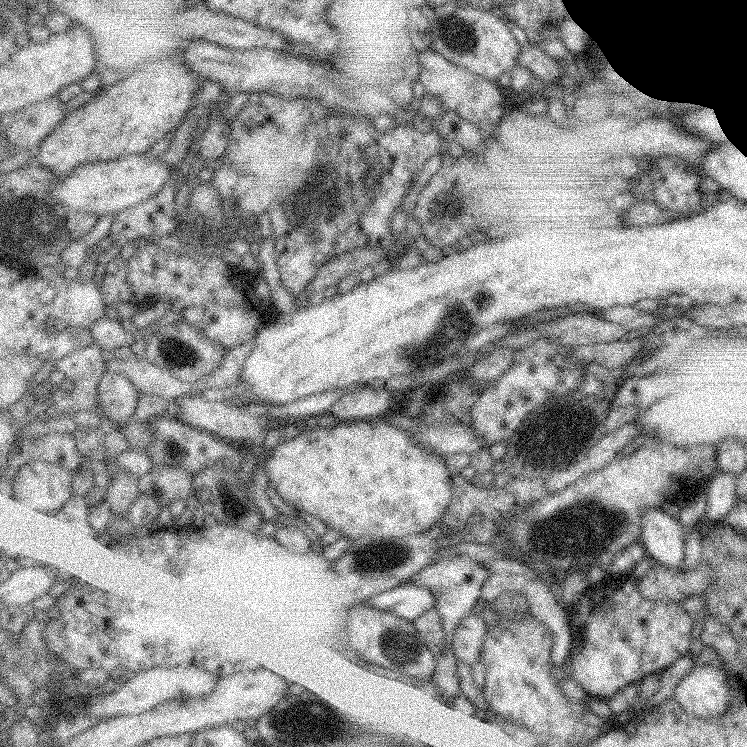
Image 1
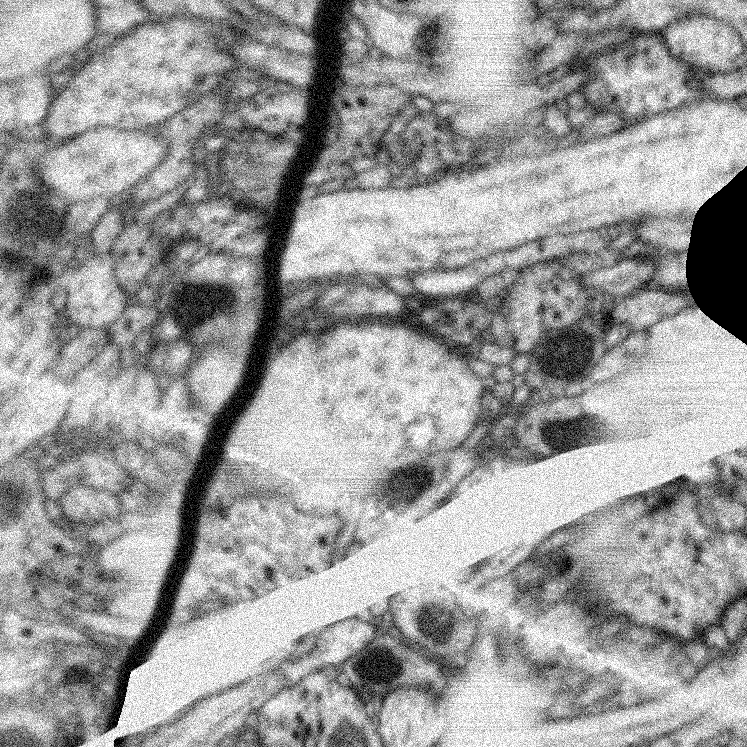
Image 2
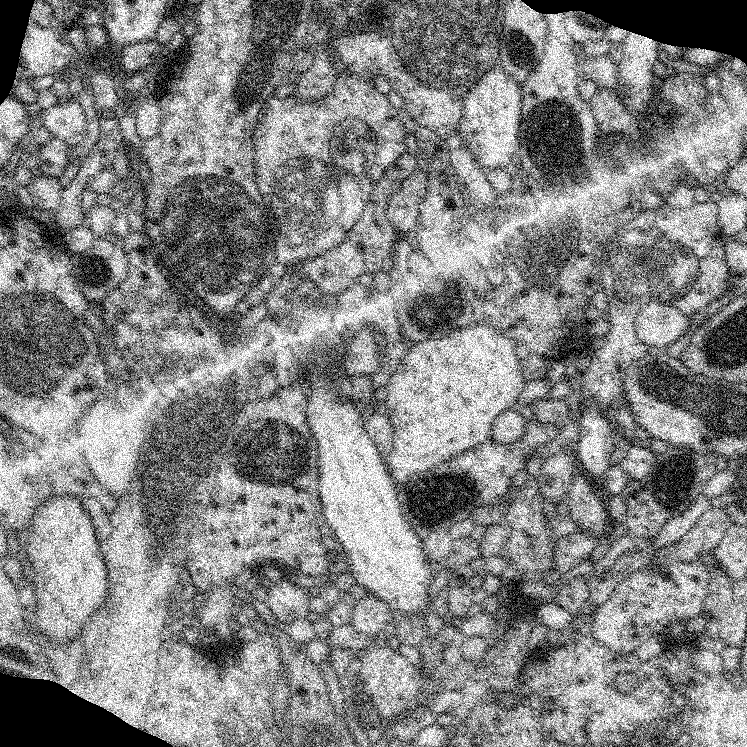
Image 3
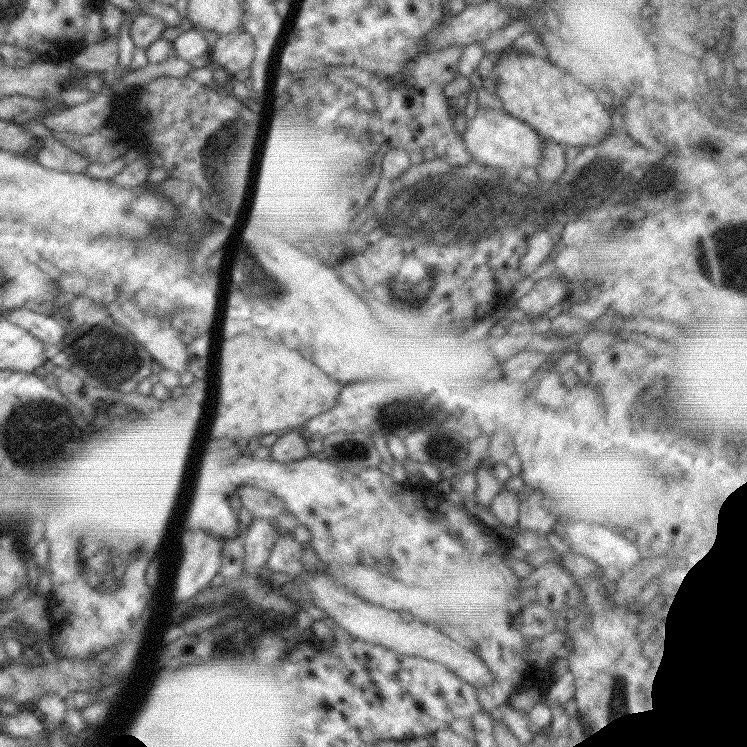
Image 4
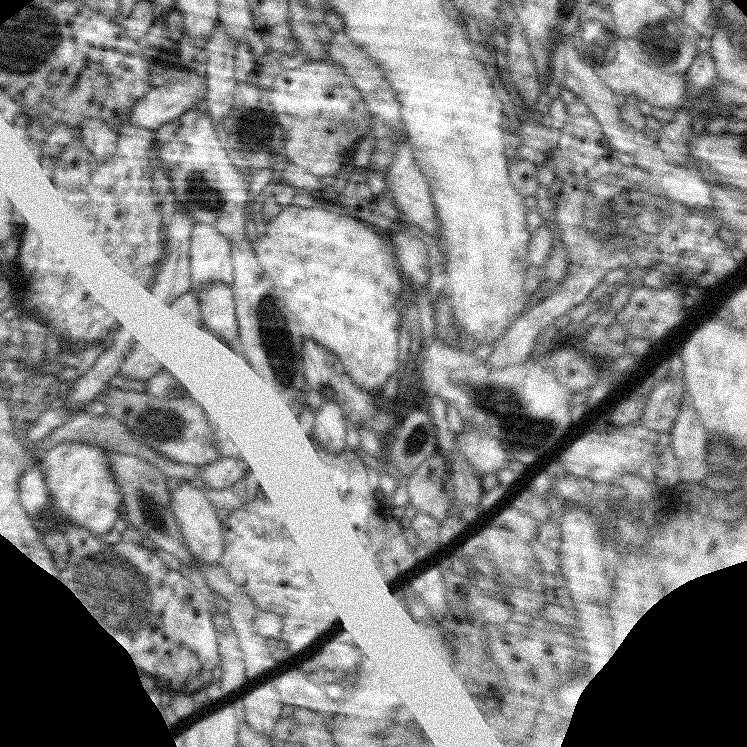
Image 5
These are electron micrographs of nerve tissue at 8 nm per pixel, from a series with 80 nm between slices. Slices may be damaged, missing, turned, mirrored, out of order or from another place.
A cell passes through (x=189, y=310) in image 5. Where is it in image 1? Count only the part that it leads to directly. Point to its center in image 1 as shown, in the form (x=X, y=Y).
(x=470, y=638)

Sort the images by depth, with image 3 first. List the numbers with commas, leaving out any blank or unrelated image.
3, 4, 1, 2, 5

